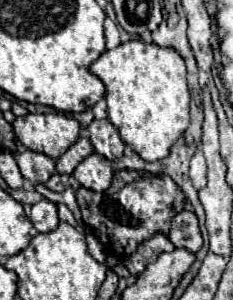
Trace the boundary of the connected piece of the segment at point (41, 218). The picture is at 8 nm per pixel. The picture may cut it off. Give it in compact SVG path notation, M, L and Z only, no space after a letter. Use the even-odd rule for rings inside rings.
M41 199L39 203L33 205L29 219L31 219L33 227L35 227L39 233L49 233L49 231L53 231L53 229L59 225L57 205L51 203L51 201L47 201L47 199Z

